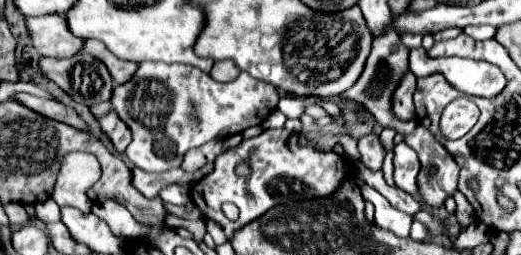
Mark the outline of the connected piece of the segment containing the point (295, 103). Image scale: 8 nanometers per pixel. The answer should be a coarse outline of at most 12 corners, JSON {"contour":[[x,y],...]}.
{"contour":[[283,96],[279,110],[287,118],[299,120],[307,106],[321,104],[323,98]]}

